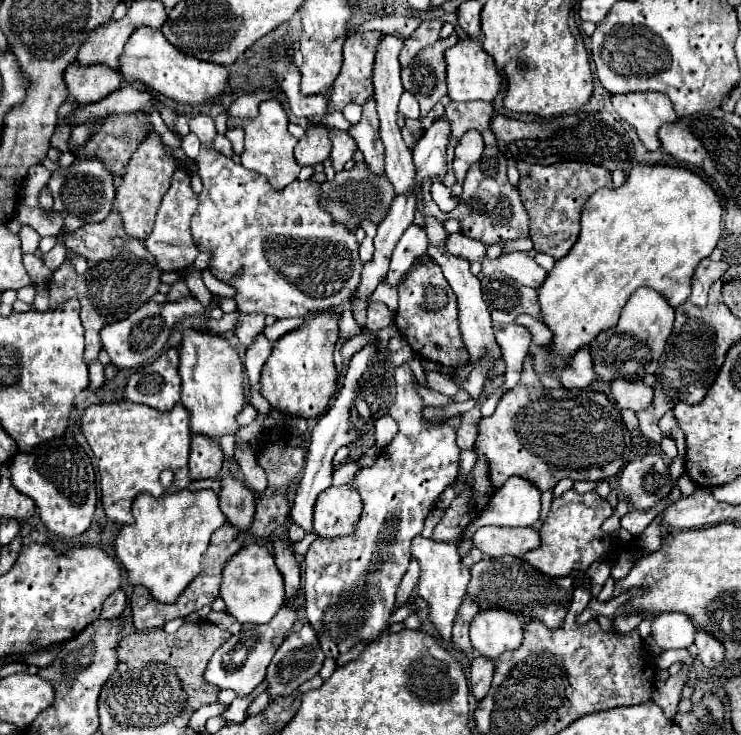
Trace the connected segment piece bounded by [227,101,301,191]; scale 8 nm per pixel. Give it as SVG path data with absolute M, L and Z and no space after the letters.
M263 101L259 105L259 115L253 119L230 118L227 121L229 129L241 127L245 131L245 151L241 155L241 165L251 171L263 173L269 185L277 191L293 183L301 171L301 167L293 159L293 149L297 145L297 139L287 131L287 125L289 125L289 117L279 101Z

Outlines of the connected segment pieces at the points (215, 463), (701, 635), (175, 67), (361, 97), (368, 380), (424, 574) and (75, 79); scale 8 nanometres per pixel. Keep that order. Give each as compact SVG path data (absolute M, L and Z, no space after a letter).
M203 435L191 437L191 455L189 455L189 477L191 481L217 477L223 465L223 451L219 441L207 439Z
M697 631L697 635L695 635L695 645L697 645L697 649L699 649L699 659L701 659L701 663L703 663L705 667L715 669L717 665L721 665L725 651L723 651L723 645L721 645L717 639L713 639L713 637L711 637L709 633L705 633L705 631Z
M139 27L131 39L125 45L123 57L121 57L121 69L125 79L137 79L143 85L151 87L153 91L165 95L171 101L203 107L203 105L215 105L219 97L225 91L227 85L227 69L223 65L199 61L195 57L189 57L181 53L177 47L173 47L159 29L151 27Z
M381 31L353 33L347 37L343 45L343 67L331 87L331 105L335 111L343 111L347 103L363 105L373 97L371 75L381 39Z
M387 327L383 331L379 331L379 343L361 349L359 353L353 355L349 369L345 373L343 385L339 389L337 399L333 401L333 405L329 407L329 411L319 419L319 423L313 427L311 431L311 443L307 449L307 461L305 461L305 473L301 483L297 485L297 493L295 493L295 501L291 507L291 519L293 523L301 525L307 533L313 531L311 523L313 523L313 507L315 507L315 499L319 497L319 493L327 487L331 487L331 461L333 455L337 453L337 449L351 445L353 441L359 441L365 435L371 435L375 431L375 423L377 419L381 419L393 399L395 399L395 367L387 361L385 357L385 345L387 341L397 333L395 327Z
M415 537L411 543L411 555L421 565L421 577L417 583L417 595L427 601L429 607L429 621L437 627L441 639L451 641L451 629L453 621L457 617L457 611L461 607L461 601L465 597L465 587L469 583L469 567L461 563L461 555L455 545L451 543L437 543L433 539Z
M77 61L67 67L63 73L69 97L79 103L97 103L121 85L121 77L115 69L97 65L79 65Z

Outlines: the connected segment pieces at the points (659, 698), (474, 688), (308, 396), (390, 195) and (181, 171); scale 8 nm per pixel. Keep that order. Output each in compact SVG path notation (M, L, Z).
M683 665L683 669L677 675L671 675L665 683L657 683L651 693L651 701L657 703L663 709L663 713L667 713L669 719L677 715L677 705L681 701L681 689L685 683L685 675L687 675L687 665Z
M483 657L473 659L471 669L469 669L469 687L477 701L481 701L487 695L491 679L493 679L493 661L483 659Z
M319 313L275 343L273 353L261 371L259 391L283 417L303 417L313 421L325 413L331 395L337 391L337 371L333 363L333 349L339 339L337 319L337 313Z
M355 163L353 169L343 169L335 175L333 181L321 183L321 203L323 209L337 221L343 223L349 231L355 231L361 227L363 221L379 223L387 217L387 211L391 209L391 203L395 199L395 189L391 187L391 181L385 175L371 175L367 171L367 163Z
M177 167L171 187L167 195L161 201L161 207L157 211L157 221L151 231L151 235L143 241L147 245L147 251L155 257L155 263L161 271L181 271L189 267L195 257L199 255L199 247L195 247L195 239L189 231L189 219L197 211L197 195L191 191L191 175L185 167Z

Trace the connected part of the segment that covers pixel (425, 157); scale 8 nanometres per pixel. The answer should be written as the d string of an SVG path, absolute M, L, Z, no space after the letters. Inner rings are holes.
M437 119L413 147L413 163L417 171L415 179L419 179L419 187L427 177L445 175L447 135L449 135L449 123L445 119Z

